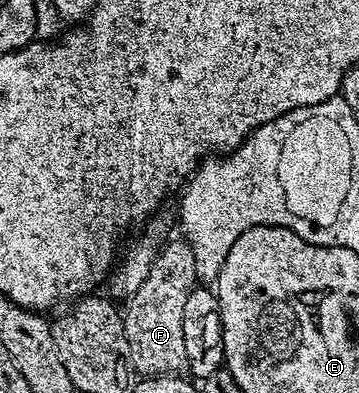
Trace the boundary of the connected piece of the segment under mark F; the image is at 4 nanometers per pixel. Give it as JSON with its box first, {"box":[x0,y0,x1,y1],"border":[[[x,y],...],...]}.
{"box":[122,237,198,376],"border":[[[177,237],[163,242],[158,256],[144,277],[144,285],[125,304],[122,324],[124,337],[128,337],[129,361],[139,376],[168,375],[182,373],[188,368],[188,352],[184,350],[184,305],[188,293],[198,283],[196,261],[185,238]]]}

